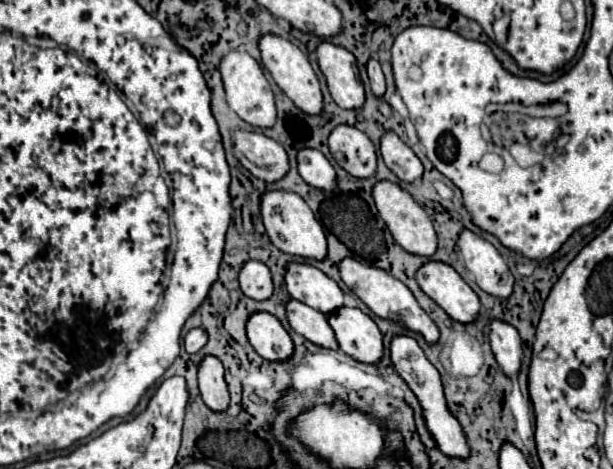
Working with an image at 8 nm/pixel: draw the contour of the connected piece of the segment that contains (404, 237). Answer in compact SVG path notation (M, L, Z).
M380 180L372 188L372 196L378 208L378 215L386 222L395 242L400 244L406 252L420 254L420 256L432 256L436 252L434 224L430 216L424 212L424 208L418 206L418 202L406 190L402 190L396 182Z

